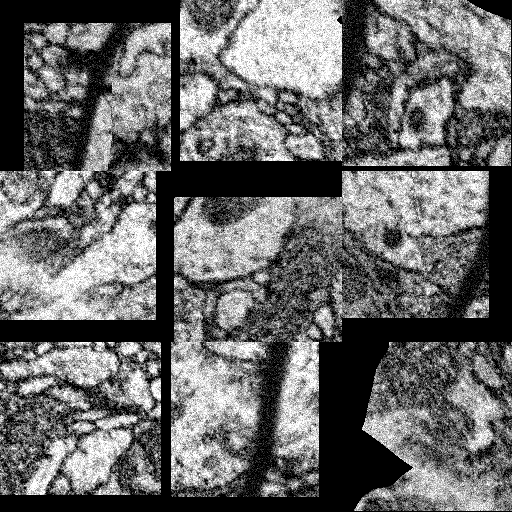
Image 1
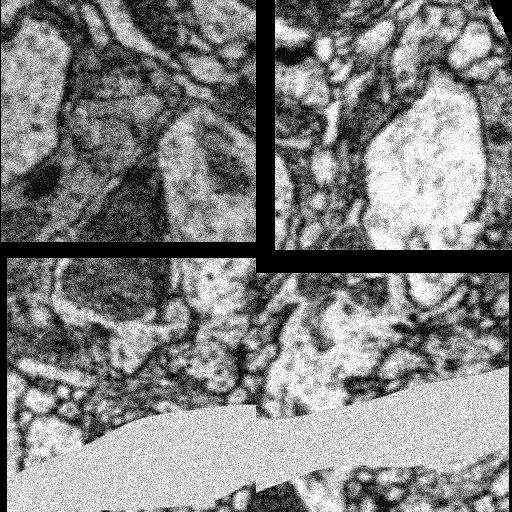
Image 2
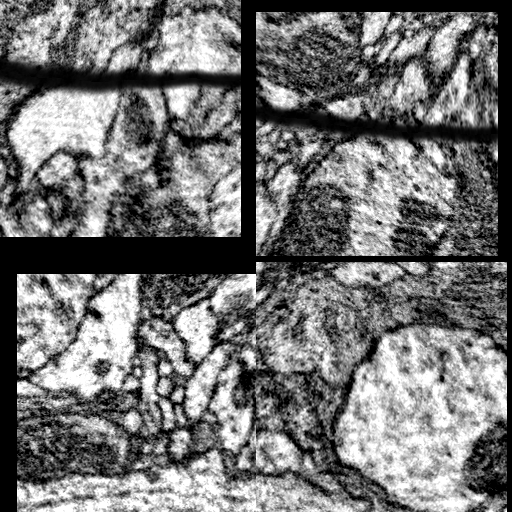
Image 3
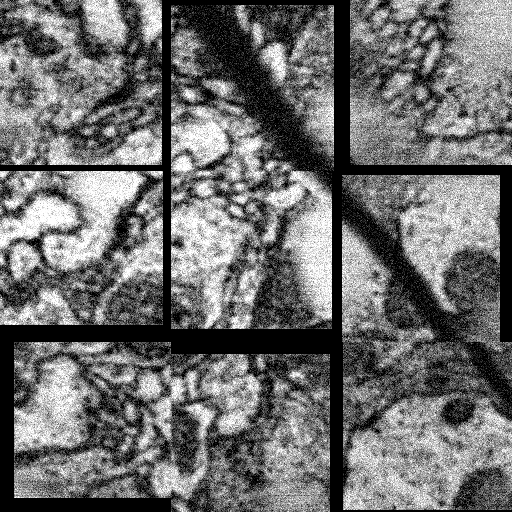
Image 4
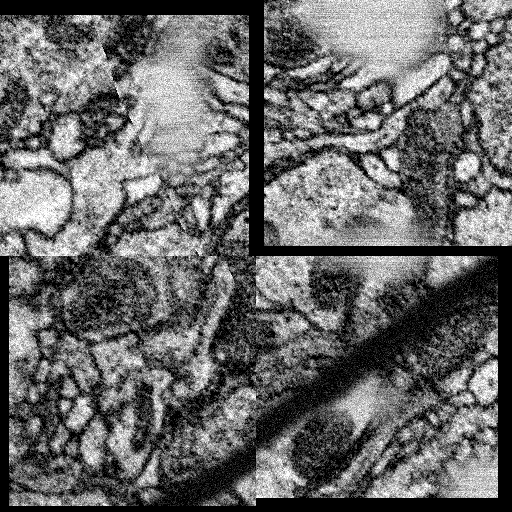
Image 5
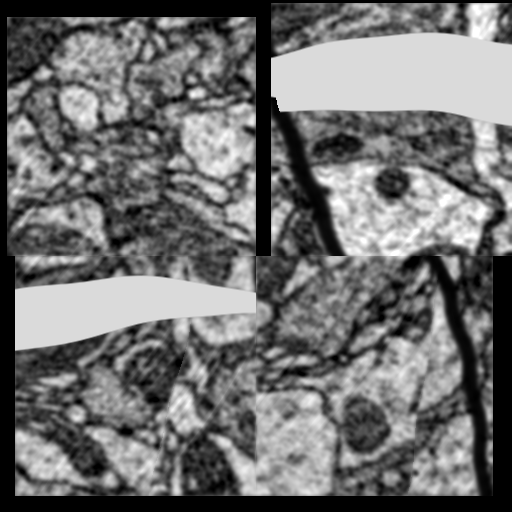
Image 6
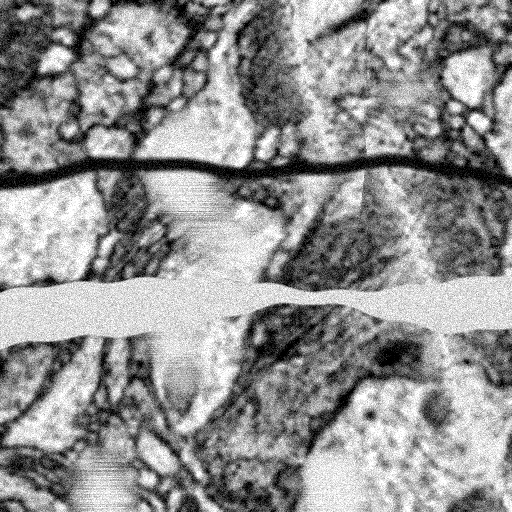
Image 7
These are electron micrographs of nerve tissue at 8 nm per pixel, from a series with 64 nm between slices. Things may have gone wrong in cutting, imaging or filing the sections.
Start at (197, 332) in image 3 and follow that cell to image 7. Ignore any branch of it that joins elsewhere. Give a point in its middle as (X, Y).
(161, 458)

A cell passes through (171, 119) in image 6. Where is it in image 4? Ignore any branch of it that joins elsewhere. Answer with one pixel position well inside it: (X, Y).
(431, 151)

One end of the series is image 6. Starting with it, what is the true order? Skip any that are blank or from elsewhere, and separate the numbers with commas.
6, 2, 7, 1, 3, 5, 4

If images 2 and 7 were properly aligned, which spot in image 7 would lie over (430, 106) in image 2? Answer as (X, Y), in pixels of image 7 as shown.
(14, 275)

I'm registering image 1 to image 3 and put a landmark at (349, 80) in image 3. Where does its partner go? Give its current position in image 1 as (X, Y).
(155, 413)

